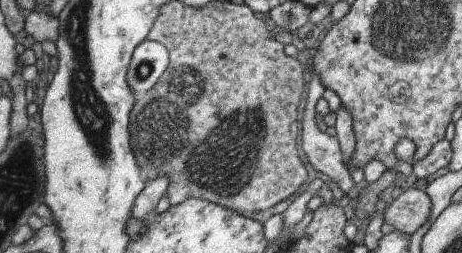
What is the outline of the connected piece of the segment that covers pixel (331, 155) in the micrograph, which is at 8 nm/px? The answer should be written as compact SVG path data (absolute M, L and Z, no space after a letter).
M312 73L301 123L300 148L302 148L308 164L322 177L333 180L338 188L346 194L353 182L343 165L338 141L335 137L332 138L326 133L319 132L313 119L316 100L320 98L323 91L320 79Z

